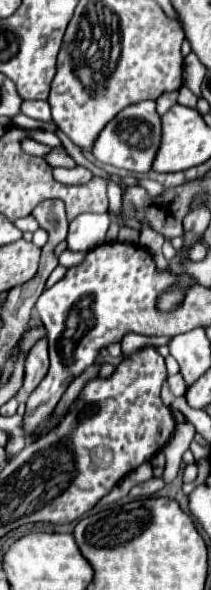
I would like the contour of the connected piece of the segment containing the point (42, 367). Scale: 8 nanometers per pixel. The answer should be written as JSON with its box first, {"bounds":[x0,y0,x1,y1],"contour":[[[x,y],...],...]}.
{"bounds":[23,336,49,394],"contour":[[[47,336],[35,342],[35,346],[29,350],[25,358],[25,378],[23,378],[23,390],[31,394],[37,384],[45,378],[49,370],[49,354],[47,354]]]}

